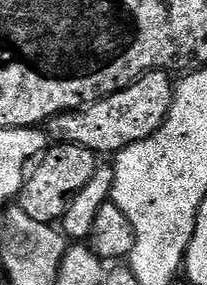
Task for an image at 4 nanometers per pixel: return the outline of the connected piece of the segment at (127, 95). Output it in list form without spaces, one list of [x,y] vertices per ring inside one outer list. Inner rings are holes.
[[[156,70],[144,72],[141,78],[137,78],[125,90],[114,92],[112,96],[105,96],[96,104],[89,104],[86,108],[79,108],[75,112],[63,112],[47,121],[45,131],[52,141],[64,144],[76,144],[87,148],[90,152],[102,154],[114,154],[120,152],[125,146],[133,146],[133,142],[141,142],[152,136],[163,124],[171,105],[171,94],[173,91],[173,80],[166,71]]]

